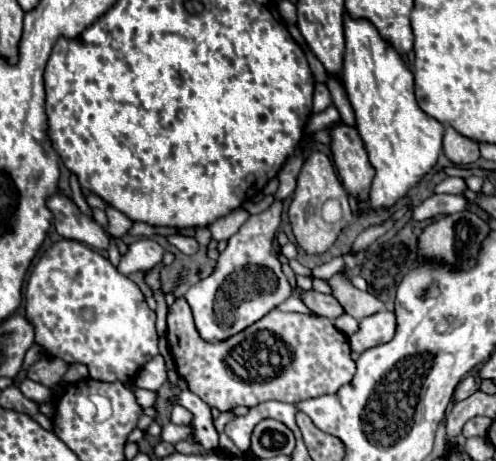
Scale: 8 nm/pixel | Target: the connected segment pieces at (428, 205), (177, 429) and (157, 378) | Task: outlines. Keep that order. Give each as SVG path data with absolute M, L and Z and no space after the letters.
M433 195L427 201L423 201L423 205L413 209L413 219L425 221L437 215L451 215L451 213L463 211L465 207L467 207L467 201L463 195Z
M167 423L163 425L163 431L161 431L161 439L167 441L167 443L177 443L177 441L183 441L188 439L189 433L191 433L191 427L189 425L173 425L173 423Z
M161 355L153 357L137 375L135 385L141 389L149 389L149 391L157 391L163 383L167 381L167 369L165 369L165 361Z

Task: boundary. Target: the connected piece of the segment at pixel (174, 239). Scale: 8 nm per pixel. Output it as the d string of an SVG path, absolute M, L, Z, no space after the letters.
M175 234L167 237L167 240L186 255L193 255L199 249L199 244L193 237L184 237L180 234Z

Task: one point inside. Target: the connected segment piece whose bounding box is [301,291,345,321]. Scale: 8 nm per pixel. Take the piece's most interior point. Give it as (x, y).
(326, 305)

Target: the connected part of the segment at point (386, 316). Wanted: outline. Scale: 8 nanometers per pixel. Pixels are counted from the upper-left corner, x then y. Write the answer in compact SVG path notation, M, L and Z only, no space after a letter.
M379 311L371 317L361 319L359 331L349 337L351 351L363 353L381 343L389 343L395 337L395 327L397 327L397 319L391 311Z

